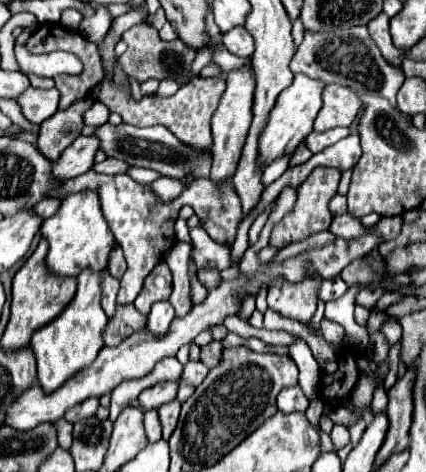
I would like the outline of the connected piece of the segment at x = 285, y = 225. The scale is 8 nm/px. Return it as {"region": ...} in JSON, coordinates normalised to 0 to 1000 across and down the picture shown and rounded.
{"region":[[[763,352],[735,356],[735,364],[721,373],[721,381],[697,398],[697,432],[692,432],[688,449],[678,449],[655,475],[646,475],[636,504],[631,504],[631,521],[669,525],[688,513],[707,513],[707,508],[725,504],[739,492],[772,487],[777,466],[782,466],[782,453],[772,445],[772,428],[791,411],[796,377],[800,377],[800,364],[791,356],[763,356]]]}

